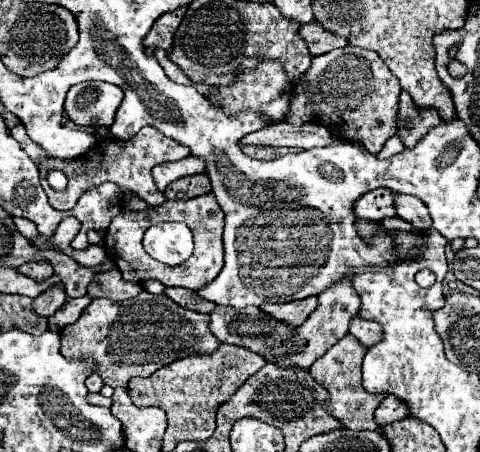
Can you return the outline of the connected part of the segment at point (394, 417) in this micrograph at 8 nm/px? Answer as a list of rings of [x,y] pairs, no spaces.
[[[387,395],[381,401],[381,405],[377,407],[377,411],[375,411],[375,419],[377,419],[379,427],[389,425],[393,421],[401,421],[405,417],[409,417],[409,407],[401,399],[397,399],[393,395]]]

